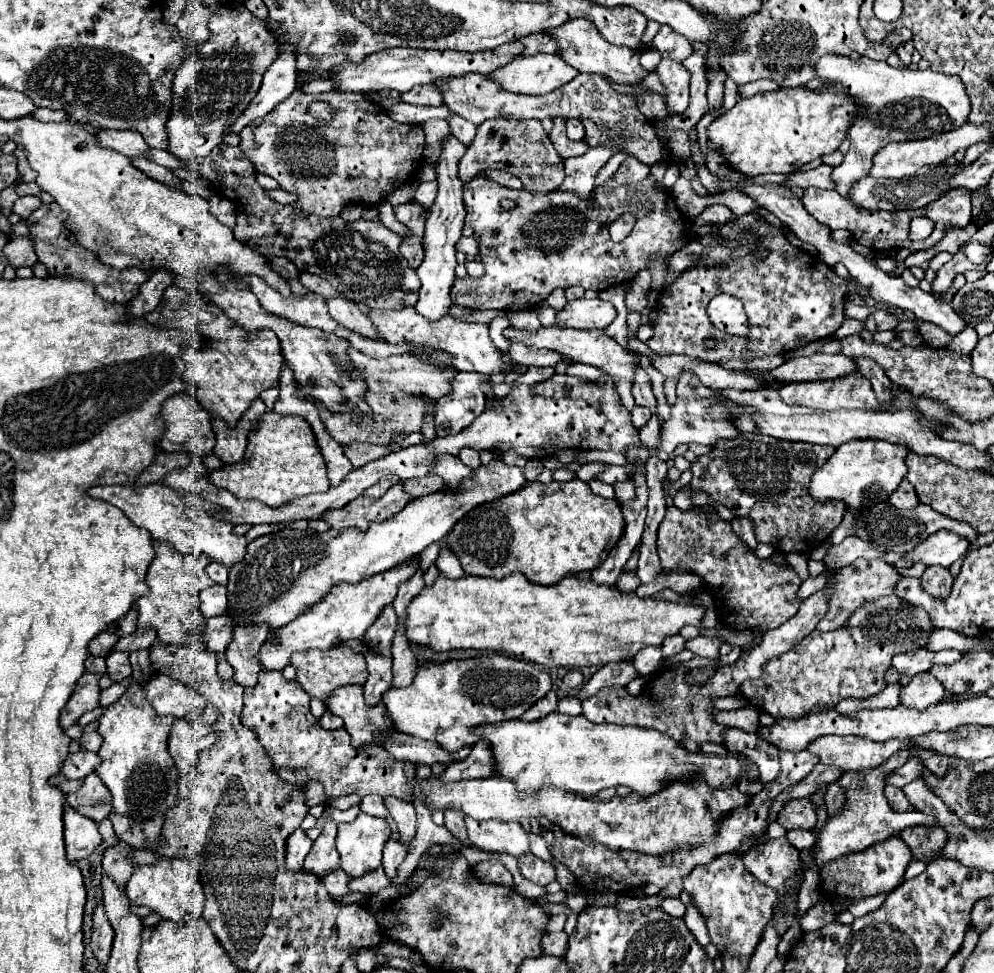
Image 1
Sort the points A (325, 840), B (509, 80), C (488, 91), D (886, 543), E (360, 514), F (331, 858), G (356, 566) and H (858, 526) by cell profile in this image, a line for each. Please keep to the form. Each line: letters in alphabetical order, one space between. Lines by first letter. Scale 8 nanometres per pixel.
A F
B
C
D H
E
G

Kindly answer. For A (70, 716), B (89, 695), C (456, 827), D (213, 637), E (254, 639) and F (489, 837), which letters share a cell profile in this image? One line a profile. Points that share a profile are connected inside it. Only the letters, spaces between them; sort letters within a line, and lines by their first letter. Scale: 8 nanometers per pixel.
A B
C
D
E
F

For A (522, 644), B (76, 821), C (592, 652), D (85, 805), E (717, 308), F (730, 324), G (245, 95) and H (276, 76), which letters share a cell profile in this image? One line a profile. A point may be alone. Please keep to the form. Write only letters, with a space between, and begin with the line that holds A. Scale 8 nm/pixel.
A C
B
D
E F
G
H

